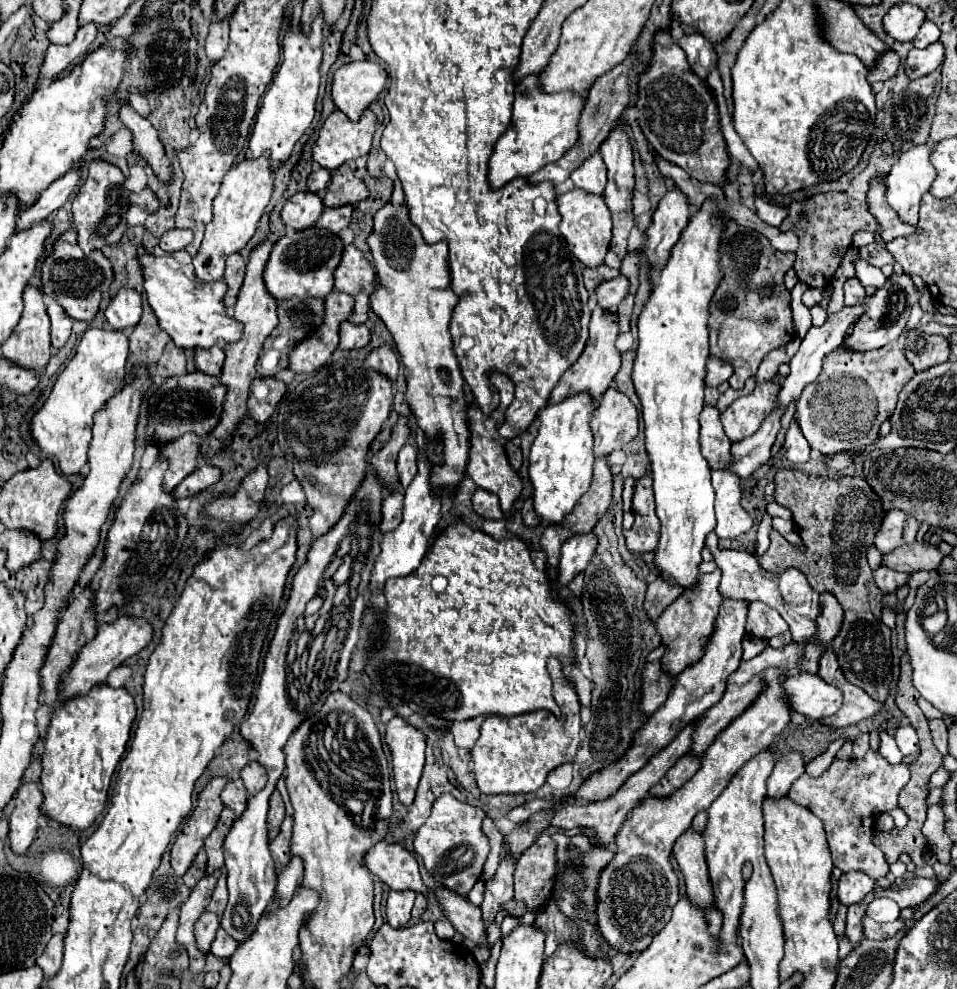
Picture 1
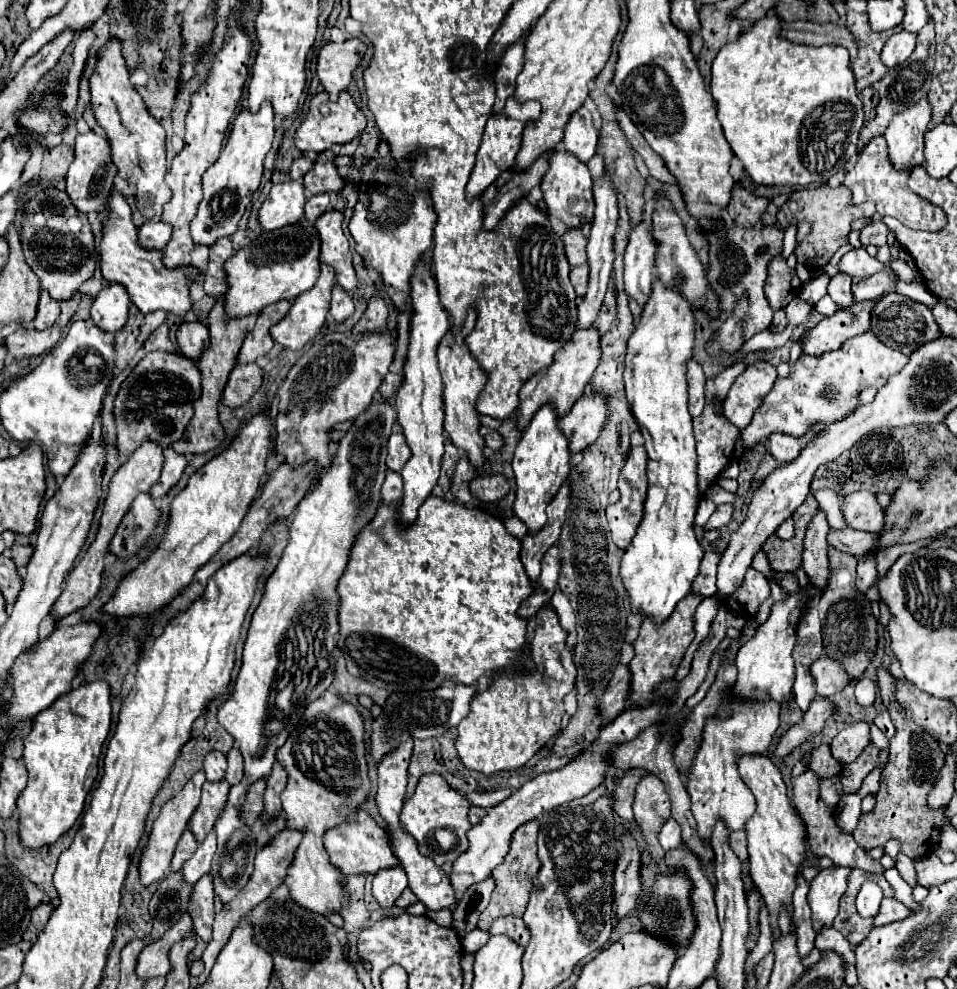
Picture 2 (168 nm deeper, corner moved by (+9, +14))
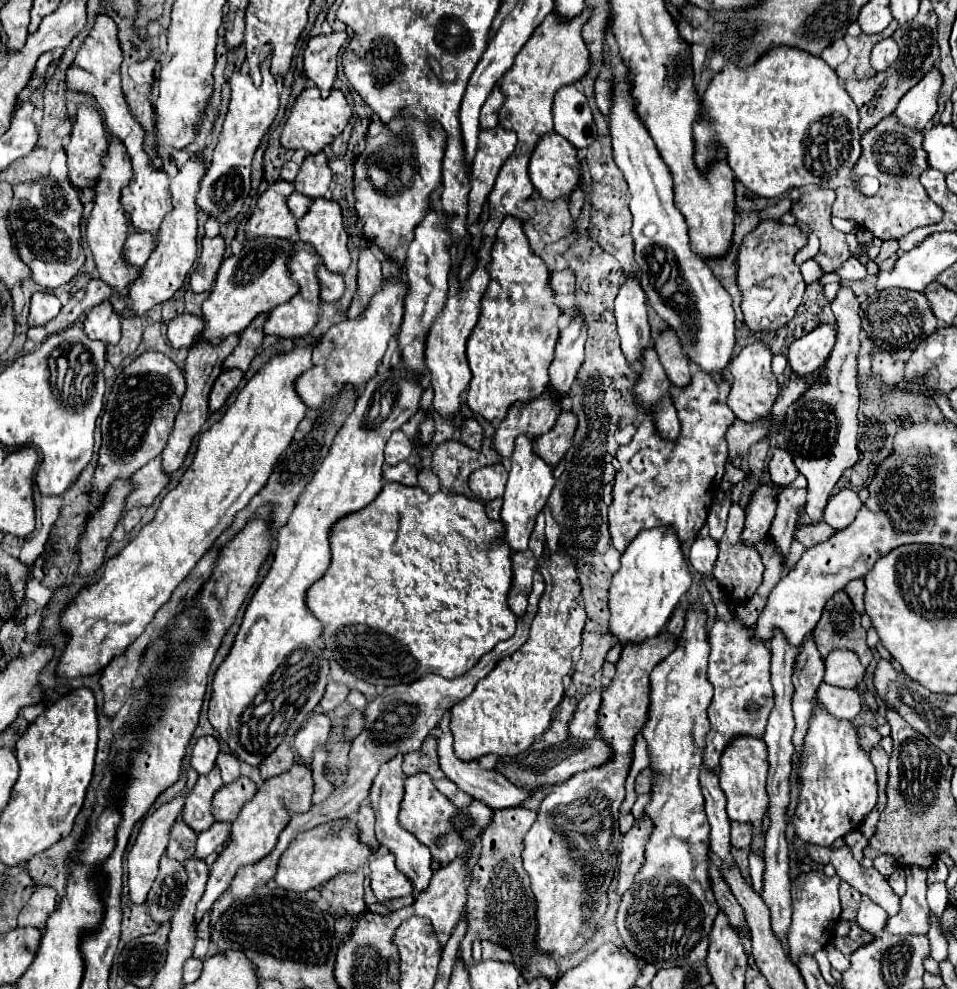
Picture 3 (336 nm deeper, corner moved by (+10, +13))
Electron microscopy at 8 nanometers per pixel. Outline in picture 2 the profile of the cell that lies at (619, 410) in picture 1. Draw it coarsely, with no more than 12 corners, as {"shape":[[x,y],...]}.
{"shape":[[583,394],[559,420],[571,442],[583,452],[601,436],[609,418],[607,396]]}

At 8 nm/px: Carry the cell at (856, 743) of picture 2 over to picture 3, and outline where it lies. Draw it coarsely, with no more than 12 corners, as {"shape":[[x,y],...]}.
{"shape":[[860,727],[860,745],[870,751],[882,737],[874,727]]}

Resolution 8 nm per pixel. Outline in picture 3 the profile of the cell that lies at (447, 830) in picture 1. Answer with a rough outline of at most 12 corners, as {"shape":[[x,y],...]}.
{"shape":[[428,773],[404,779],[398,823],[440,865],[462,851],[456,807]]}

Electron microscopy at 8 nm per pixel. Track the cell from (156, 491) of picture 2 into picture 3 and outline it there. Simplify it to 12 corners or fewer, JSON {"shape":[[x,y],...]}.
{"shape":[[156,457],[132,481],[124,511],[150,507],[170,479]]}

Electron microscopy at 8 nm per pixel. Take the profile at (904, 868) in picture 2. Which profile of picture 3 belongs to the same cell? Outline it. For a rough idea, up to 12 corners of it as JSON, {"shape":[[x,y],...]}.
{"shape":[[904,867],[902,909],[886,923],[888,933],[926,935],[926,869]]}

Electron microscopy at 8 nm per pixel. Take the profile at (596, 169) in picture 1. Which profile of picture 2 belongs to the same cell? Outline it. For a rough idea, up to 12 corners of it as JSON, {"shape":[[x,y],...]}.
{"shape":[[583,106],[569,118],[561,146],[585,164],[597,132]]}

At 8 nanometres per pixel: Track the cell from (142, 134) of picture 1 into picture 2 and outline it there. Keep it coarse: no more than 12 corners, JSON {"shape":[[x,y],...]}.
{"shape":[[119,40],[91,76],[91,106],[137,208],[171,198],[165,130],[129,82]]}

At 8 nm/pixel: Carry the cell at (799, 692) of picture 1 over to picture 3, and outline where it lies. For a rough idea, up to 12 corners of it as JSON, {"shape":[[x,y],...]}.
{"shape":[[836,649],[826,659],[824,681],[854,689],[866,667],[854,651]]}

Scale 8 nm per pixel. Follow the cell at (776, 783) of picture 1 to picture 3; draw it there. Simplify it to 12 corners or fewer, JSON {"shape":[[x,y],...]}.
{"shape":[[822,683],[818,699],[838,719],[854,719],[862,709],[858,689]]}

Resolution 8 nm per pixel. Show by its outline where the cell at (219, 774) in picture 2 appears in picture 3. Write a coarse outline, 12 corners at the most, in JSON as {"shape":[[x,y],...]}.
{"shape":[[202,735],[190,765],[206,775],[218,757],[216,737]]}

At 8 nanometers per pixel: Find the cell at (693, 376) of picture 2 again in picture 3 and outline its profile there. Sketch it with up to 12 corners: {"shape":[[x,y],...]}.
{"shape":[[670,329],[654,337],[658,359],[676,387],[686,387],[690,361]]}

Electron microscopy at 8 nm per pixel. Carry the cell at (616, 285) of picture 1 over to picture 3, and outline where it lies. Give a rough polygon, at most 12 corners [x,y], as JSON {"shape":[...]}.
{"shape":[[570,269],[550,271],[556,295],[574,293],[574,273]]}

